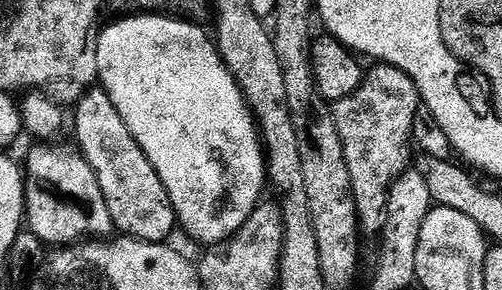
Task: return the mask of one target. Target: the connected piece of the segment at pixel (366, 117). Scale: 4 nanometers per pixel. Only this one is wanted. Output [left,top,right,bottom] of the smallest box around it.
[334,63,422,211]

